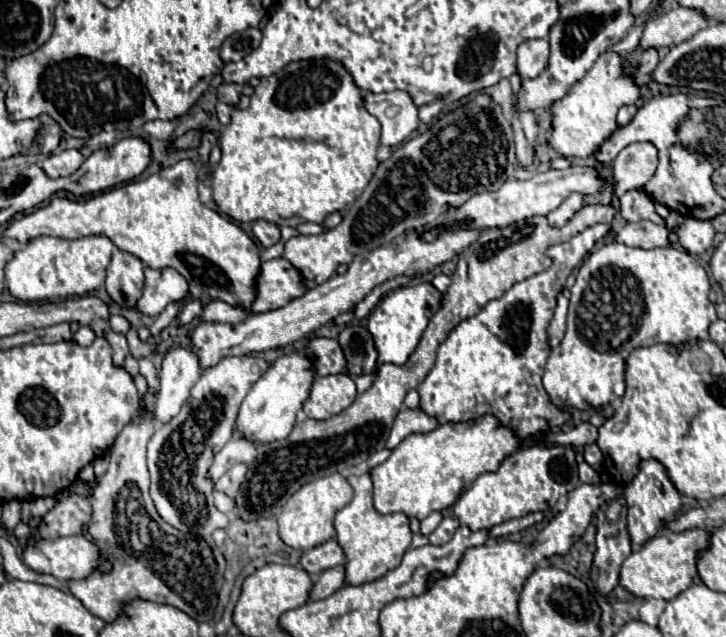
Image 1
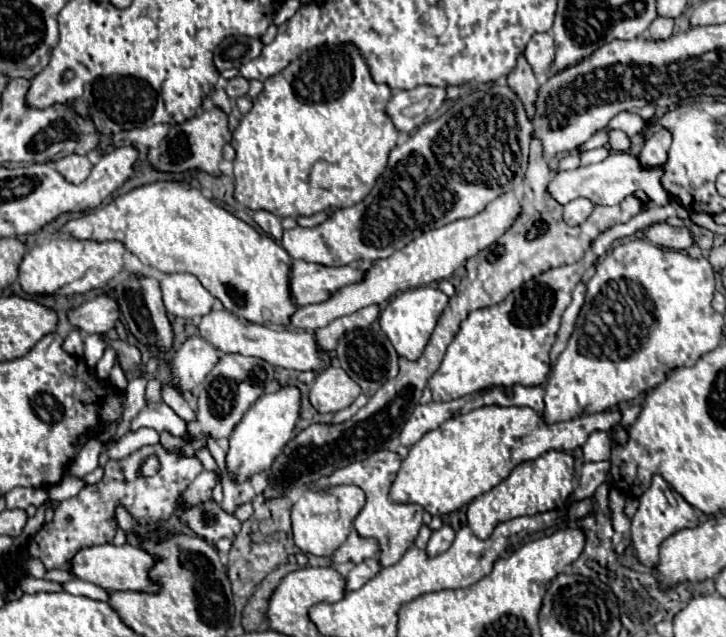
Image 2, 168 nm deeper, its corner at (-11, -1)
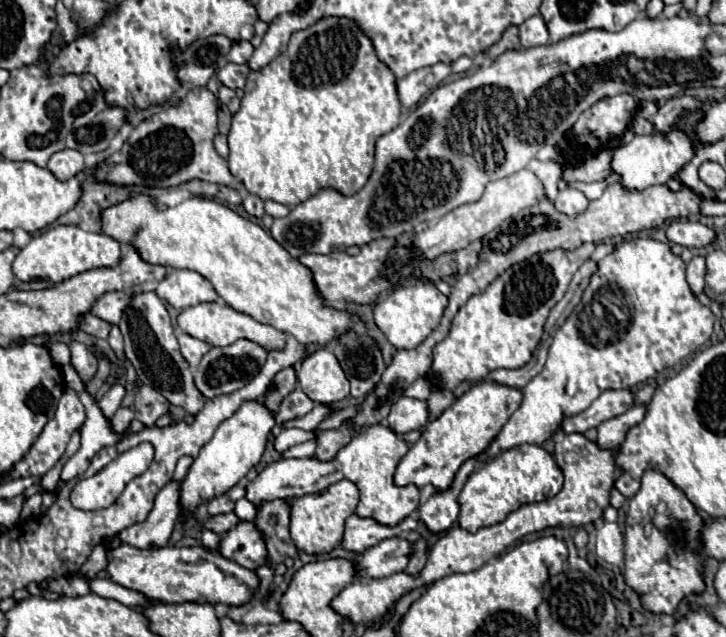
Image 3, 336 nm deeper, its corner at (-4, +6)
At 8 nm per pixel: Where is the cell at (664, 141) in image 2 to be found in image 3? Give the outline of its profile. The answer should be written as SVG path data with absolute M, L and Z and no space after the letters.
M674 97L674 99L668 99L668 101L658 109L658 113L652 117L654 131L656 131L658 135L666 135L666 133L674 127L676 119L680 117L680 113L682 113L684 109L696 109L696 107L700 107L700 105L702 105L702 103L700 103L698 99L694 99L694 97Z

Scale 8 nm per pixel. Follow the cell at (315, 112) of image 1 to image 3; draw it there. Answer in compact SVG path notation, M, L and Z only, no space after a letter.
M328 17L300 33L294 33L288 49L280 57L276 57L264 69L252 71L248 75L242 105L240 105L238 113L232 117L232 127L228 133L228 145L230 145L228 167L230 167L230 173L246 187L248 193L258 195L262 201L272 199L272 201L288 205L288 207L296 207L298 203L316 195L320 189L336 189L342 195L354 195L356 191L360 191L364 187L364 183L368 181L368 177L372 173L376 139L390 133L398 123L400 123L400 101L396 95L396 79L394 79L392 71L376 57L376 53L372 49L372 41L368 37L364 37L364 33L360 33L360 29L354 21L340 19L340 17Z

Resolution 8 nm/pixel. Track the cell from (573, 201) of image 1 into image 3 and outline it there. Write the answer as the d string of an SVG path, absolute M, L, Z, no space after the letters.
M568 187L568 189L562 189L558 193L558 197L554 201L554 207L564 215L574 217L574 215L580 215L588 207L588 199L584 197L582 191Z

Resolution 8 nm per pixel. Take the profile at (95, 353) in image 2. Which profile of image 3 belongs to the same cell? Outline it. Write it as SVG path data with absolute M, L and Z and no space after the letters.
M74 341L70 345L70 351L72 351L72 365L78 371L78 375L82 377L84 383L90 381L94 377L94 373L96 373L96 365L98 365L96 355L92 353L92 349L88 345L78 343L78 341Z

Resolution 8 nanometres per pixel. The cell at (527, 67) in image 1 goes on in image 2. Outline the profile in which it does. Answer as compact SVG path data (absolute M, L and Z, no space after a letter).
M545 32L545 34L531 36L523 54L529 60L529 64L537 76L547 74L549 66L553 62L553 56L555 56L555 42L553 42L551 34Z

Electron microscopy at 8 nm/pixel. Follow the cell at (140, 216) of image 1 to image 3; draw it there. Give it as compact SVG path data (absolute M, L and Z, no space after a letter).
M132 193L122 203L110 205L100 213L102 233L110 235L120 243L130 243L136 247L138 255L154 265L164 265L172 269L192 269L200 273L204 279L212 283L216 293L236 311L242 311L254 317L260 323L272 325L278 331L294 335L300 343L310 345L326 345L330 339L338 337L356 321L356 317L348 315L346 311L336 311L318 297L312 281L310 269L306 269L298 259L294 259L272 235L268 235L258 223L240 217L232 209L206 199L206 197L190 197L184 203L168 209L158 209L156 201L150 195Z

